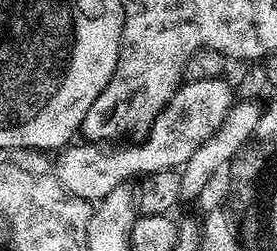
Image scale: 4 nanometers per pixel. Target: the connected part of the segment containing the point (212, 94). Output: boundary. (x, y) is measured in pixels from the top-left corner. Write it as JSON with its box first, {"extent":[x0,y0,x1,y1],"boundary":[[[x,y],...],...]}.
{"extent":[53,77,236,201],"boundary":[[[220,77],[209,81],[184,82],[146,128],[147,136],[140,143],[100,145],[95,141],[79,141],[62,148],[58,152],[59,160],[53,163],[55,175],[69,193],[88,201],[98,201],[113,193],[113,189],[130,184],[142,176],[182,168],[189,157],[197,153],[200,145],[221,129],[236,102],[236,92],[232,84],[227,84],[225,80]]]}

